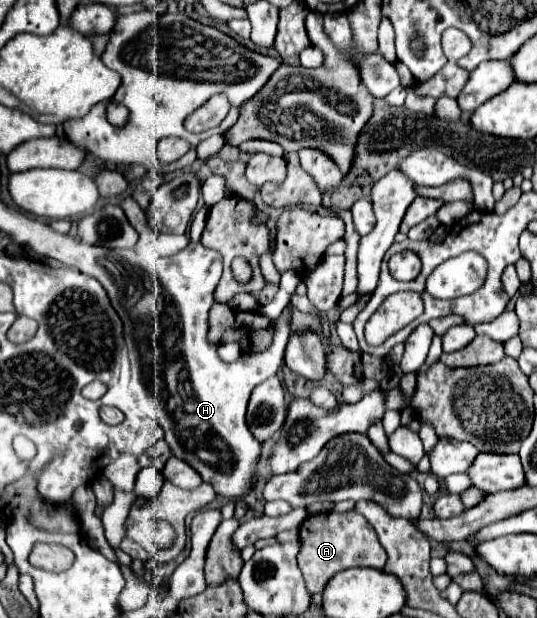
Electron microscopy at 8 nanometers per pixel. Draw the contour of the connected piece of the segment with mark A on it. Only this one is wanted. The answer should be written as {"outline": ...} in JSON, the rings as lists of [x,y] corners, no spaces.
{"outline":[[[323,512],[307,516],[299,530],[301,536],[301,552],[297,554],[299,570],[307,582],[309,594],[321,594],[333,578],[333,574],[353,568],[353,566],[369,566],[369,568],[383,568],[387,561],[387,554],[377,540],[373,526],[357,512]]]}

